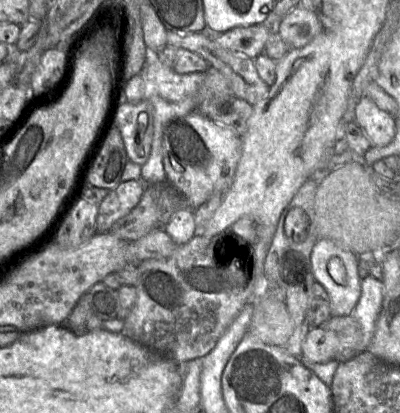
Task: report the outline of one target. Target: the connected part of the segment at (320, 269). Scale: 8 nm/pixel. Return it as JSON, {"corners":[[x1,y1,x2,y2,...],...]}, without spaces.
{"corners":[[320,239,312,251,311,268,315,281,320,283,329,295,331,317,352,315,361,294,362,279,359,276,357,255,330,239]]}

